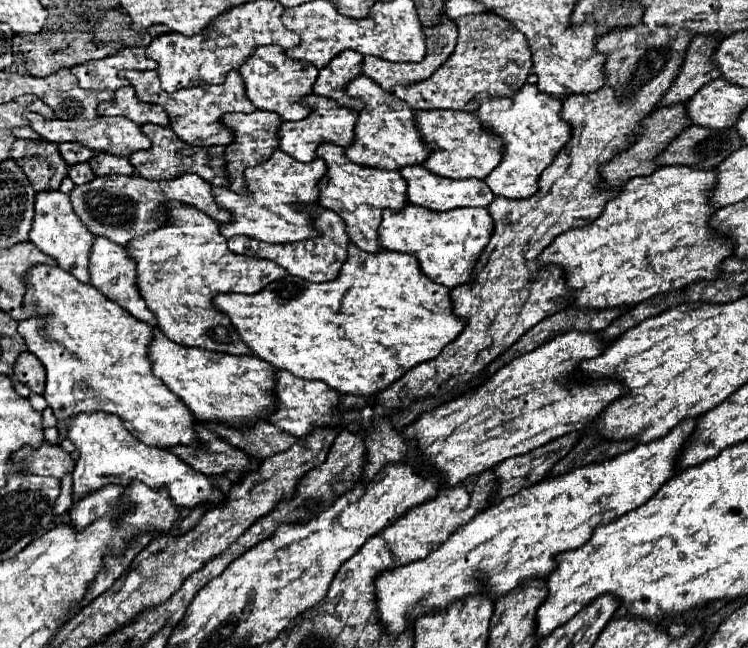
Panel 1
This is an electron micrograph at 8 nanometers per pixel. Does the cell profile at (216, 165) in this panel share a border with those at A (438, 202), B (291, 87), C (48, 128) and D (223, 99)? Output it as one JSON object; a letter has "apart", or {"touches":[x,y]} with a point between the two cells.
{"A":"apart","B":"apart","C":{"touches":[147,137]},"D":{"touches":[188,143]}}

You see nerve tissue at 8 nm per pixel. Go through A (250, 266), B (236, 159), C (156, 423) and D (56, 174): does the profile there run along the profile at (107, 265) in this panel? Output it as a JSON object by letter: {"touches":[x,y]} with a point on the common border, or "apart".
{"A":{"touches":[137,286]},"B":"apart","C":{"touches":[118,305]},"D":"apart"}

